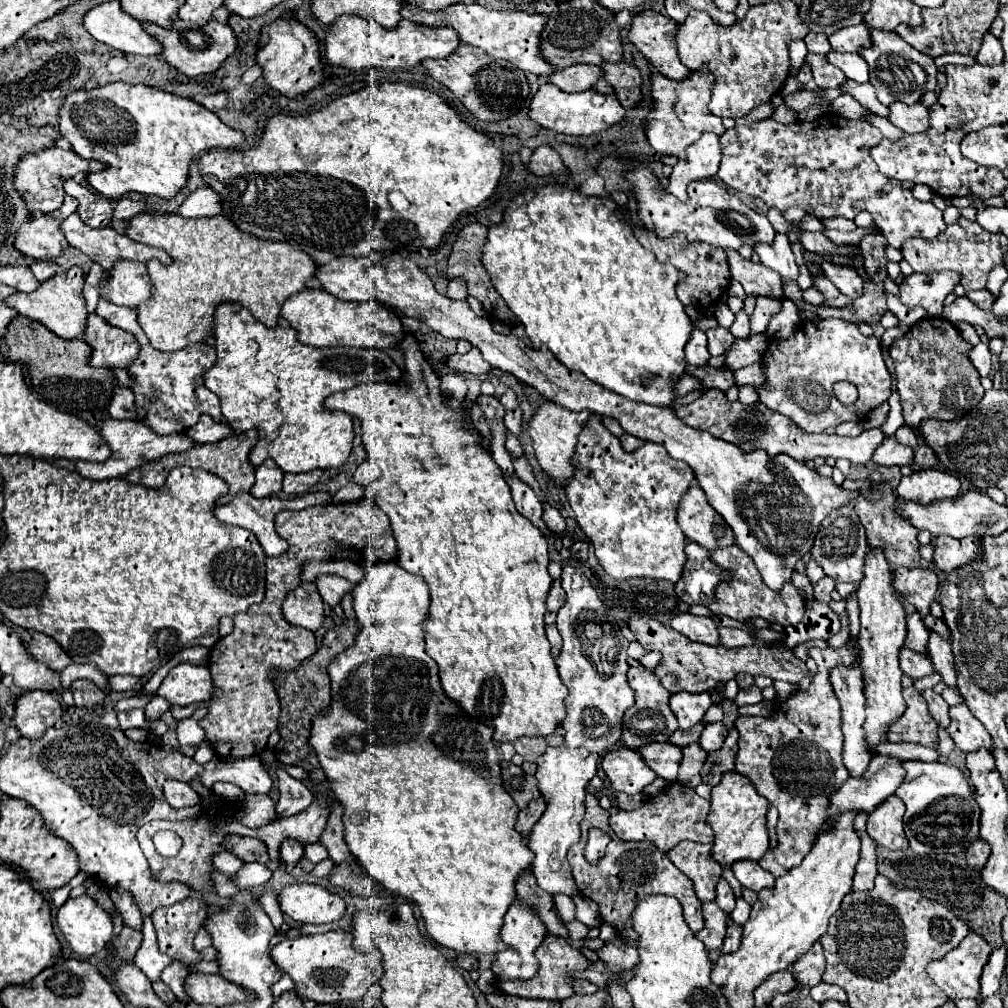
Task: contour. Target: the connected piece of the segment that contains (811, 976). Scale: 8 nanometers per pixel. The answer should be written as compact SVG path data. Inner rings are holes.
M815 942L811 950L797 964L793 964L795 980L807 988L813 988L821 982L823 970L825 970L825 956L819 942Z

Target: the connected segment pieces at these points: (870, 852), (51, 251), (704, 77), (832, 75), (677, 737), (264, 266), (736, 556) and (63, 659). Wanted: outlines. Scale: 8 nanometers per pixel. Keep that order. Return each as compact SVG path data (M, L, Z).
M861 810L855 816L855 832L861 840L861 856L857 862L857 872L853 878L853 890L871 890L873 888L873 880L877 876L877 852L875 852L875 842L867 836L865 830L865 822L867 822L867 814Z
M65 196L65 202L55 212L33 216L29 222L21 224L21 230L17 230L15 248L21 254L35 260L57 258L61 250L67 246L59 226L75 210L77 210L77 200L73 200L71 196Z
M693 70L685 80L669 80L661 74L651 74L651 100L653 100L653 112L643 120L645 136L651 148L659 154L671 154L677 158L685 156L685 148L699 140L699 130L715 132L717 136L723 136L725 128L721 124L721 118L711 114L707 110L709 96L711 96L711 84L713 76L711 72Z
M807 54L805 60L811 68L811 74L813 74L813 80L817 86L837 88L845 80L845 74L839 68L835 68L833 64L829 64L823 54Z
M695 724L691 730L675 730L673 736L669 736L669 742L677 744L681 748L691 744L691 742L699 742L699 736L701 736L703 728L705 728L705 724Z
M143 212L129 220L125 236L135 242L163 248L173 258L169 266L163 266L157 260L151 260L147 264L147 272L153 284L153 296L145 300L145 304L137 306L137 322L141 324L151 346L163 352L181 350L187 344L203 342L205 338L209 338L209 330L213 330L213 312L223 302L237 302L269 328L277 326L279 310L287 296L305 290L305 280L313 278L317 270L317 264L303 250L297 250L287 242L263 242L259 238L247 236L239 232L235 224L229 222L225 216L185 218L181 214Z
M735 544L729 548L711 550L709 558L713 560L713 564L719 564L719 568L727 570L727 574L729 574L729 580L723 580L717 586L715 600L709 604L709 610L713 614L725 614L739 622L745 622L749 618L765 618L767 622L777 622L781 626L799 624L803 620L805 600L797 592L797 588L793 584L785 584L785 588L781 588L781 592L771 592L765 586L765 582L761 580L753 560L749 556L745 556L745 552L741 548L737 548Z
M33 634L33 640L31 640L27 652L35 660L47 664L53 670L63 670L71 664L71 658L59 648L59 644L51 636L45 636L45 634Z

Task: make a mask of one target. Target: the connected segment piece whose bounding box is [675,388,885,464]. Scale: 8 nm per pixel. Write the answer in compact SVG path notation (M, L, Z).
M709 388L705 390L697 400L693 400L691 404L679 406L677 416L693 426L693 428L701 428L711 432L715 438L721 438L725 442L737 444L743 450L749 448L761 448L765 450L769 456L779 456L779 454L787 454L795 460L815 460L815 458L847 458L853 464L865 464L871 460L875 448L885 440L885 434L881 432L881 428L871 428L861 432L855 438L845 438L845 436L829 436L829 434L809 434L801 432L801 428L797 428L797 424L793 424L793 420L789 420L783 414L777 414L773 410L769 410L765 404L755 402L753 406L745 406L741 402L729 402L725 398L725 394L717 388Z

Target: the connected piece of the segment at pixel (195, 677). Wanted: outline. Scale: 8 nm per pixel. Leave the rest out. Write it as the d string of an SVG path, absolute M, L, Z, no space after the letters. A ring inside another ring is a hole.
M179 664L169 670L167 678L157 690L157 696L165 698L171 706L189 706L193 702L211 700L211 692L213 682L209 668Z

